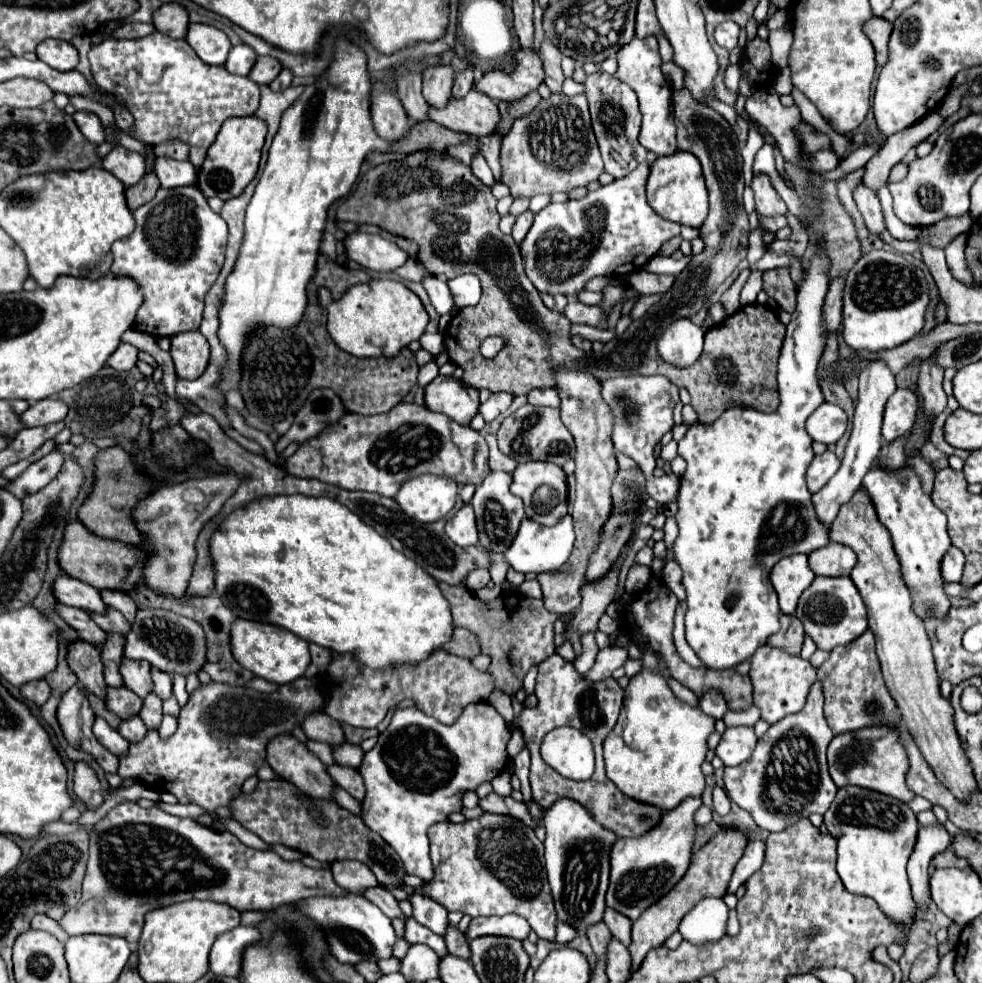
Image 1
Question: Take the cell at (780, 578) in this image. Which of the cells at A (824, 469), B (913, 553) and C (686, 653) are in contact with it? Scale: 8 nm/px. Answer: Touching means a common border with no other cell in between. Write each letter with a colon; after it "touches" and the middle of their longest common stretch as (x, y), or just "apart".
A: apart
B: apart
C: apart

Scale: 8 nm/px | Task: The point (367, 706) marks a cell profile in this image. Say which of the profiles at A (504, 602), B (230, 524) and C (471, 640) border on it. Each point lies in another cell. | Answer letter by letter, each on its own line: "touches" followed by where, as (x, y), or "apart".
A: touches (491, 678)
B: touches (384, 668)
C: touches (456, 655)

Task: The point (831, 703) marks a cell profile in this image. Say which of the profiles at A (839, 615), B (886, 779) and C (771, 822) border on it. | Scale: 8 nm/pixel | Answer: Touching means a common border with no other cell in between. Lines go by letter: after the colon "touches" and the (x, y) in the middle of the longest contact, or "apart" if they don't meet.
A: touches (849, 641)
B: touches (868, 726)
C: touches (829, 726)

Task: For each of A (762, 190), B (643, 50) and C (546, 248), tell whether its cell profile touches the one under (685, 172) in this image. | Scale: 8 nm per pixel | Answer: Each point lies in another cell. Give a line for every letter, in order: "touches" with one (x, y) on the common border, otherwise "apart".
A: apart
B: touches (665, 155)
C: touches (650, 204)

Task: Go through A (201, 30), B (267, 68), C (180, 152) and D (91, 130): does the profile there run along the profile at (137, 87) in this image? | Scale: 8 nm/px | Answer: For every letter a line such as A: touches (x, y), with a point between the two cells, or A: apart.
A: touches (200, 57)
B: touches (252, 80)
C: touches (174, 139)
D: apart

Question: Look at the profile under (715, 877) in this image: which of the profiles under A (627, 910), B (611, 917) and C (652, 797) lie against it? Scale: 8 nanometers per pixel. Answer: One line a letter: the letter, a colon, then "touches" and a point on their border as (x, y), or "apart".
A: touches (667, 893)
B: touches (631, 934)
C: apart

